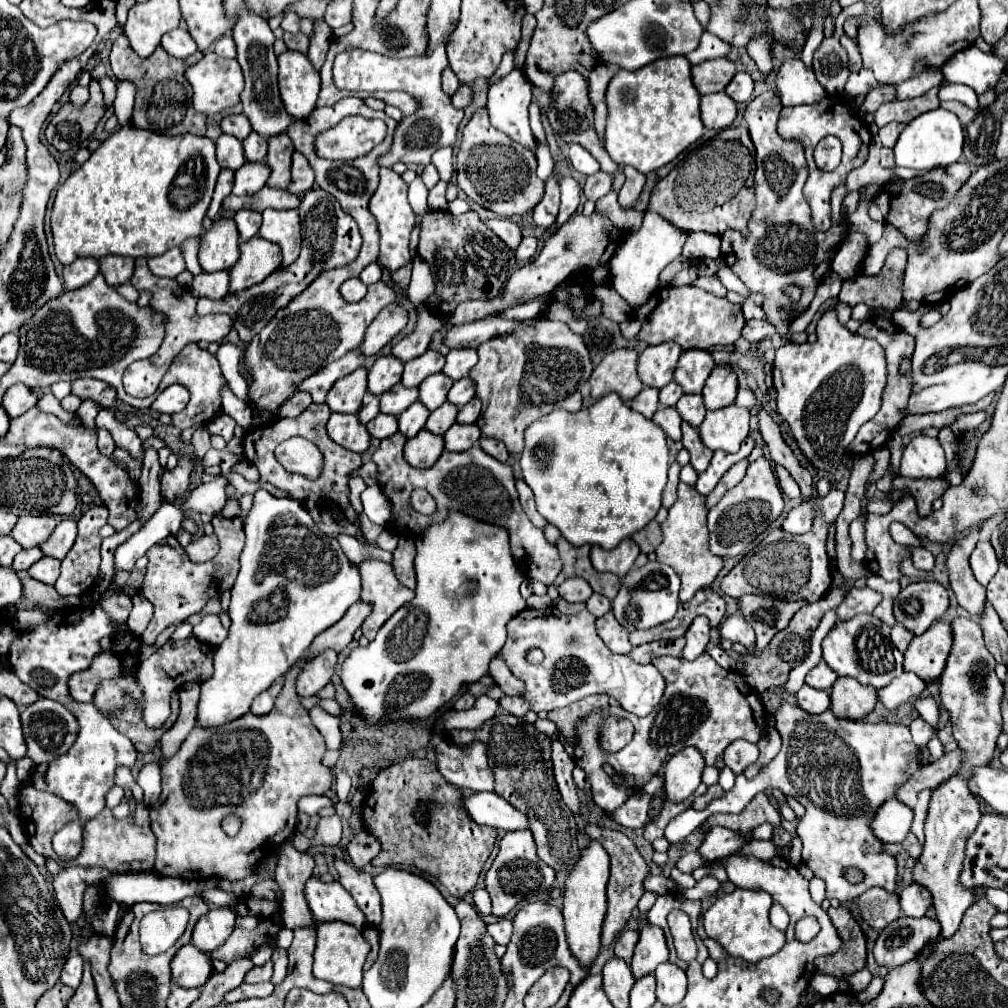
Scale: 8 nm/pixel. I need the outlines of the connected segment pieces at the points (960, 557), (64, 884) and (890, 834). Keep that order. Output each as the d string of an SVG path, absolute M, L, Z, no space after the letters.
M973 530L967 534L961 542L957 542L947 558L947 568L949 568L949 580L951 588L957 596L959 606L963 606L975 620L979 620L985 614L985 586L981 586L969 566L969 556L979 540L979 530Z
M69 866L61 874L53 878L53 888L57 902L69 922L77 922L83 914L83 892L95 880L105 880L109 876L103 868L83 868L83 866Z
M889 800L879 808L873 820L873 832L887 844L899 844L907 838L913 822L913 810L899 800Z

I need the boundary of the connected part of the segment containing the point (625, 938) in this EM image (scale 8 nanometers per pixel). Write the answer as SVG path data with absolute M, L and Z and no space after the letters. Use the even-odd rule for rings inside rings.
M631 930L623 932L623 934L617 938L615 946L613 946L615 956L623 958L625 962L629 962L629 960L631 960L631 956L633 956L633 948L635 948L637 940L639 940L639 932L631 932Z

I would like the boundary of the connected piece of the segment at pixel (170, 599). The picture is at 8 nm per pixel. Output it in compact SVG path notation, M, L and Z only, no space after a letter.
M229 498L225 508L213 516L211 524L215 528L215 534L219 538L221 550L219 554L203 564L193 564L185 556L179 556L179 542L175 536L167 536L165 540L157 542L153 548L147 550L149 566L145 572L141 594L153 602L155 614L147 626L147 630L141 634L145 644L155 644L155 638L159 632L163 632L171 624L181 624L191 614L197 614L213 592L229 590L235 582L235 576L239 572L239 554L245 546L245 532L243 532L243 520L245 512L239 506L237 498Z

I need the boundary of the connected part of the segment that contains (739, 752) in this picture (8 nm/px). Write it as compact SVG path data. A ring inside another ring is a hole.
M735 740L727 746L723 758L725 758L725 766L729 766L733 774L743 774L747 766L757 762L759 750L757 750L757 744L751 744L747 740Z

